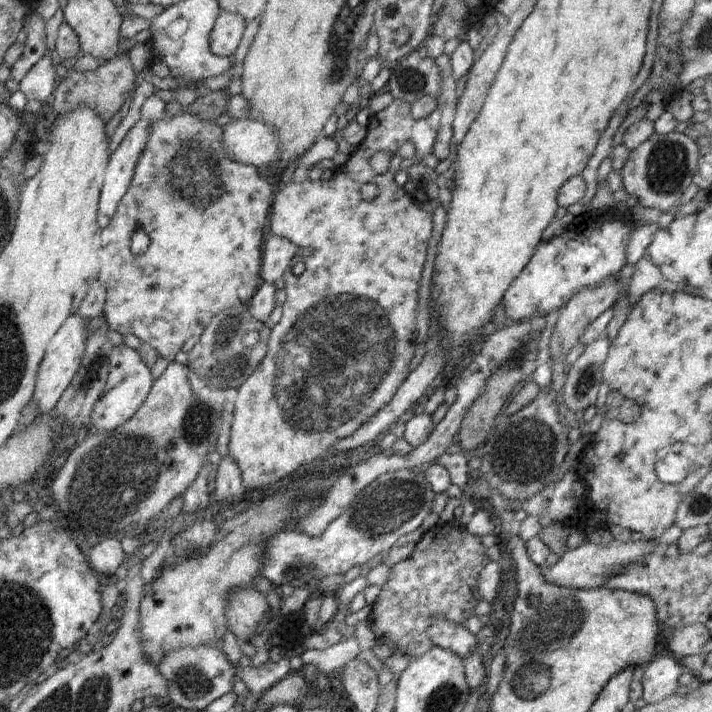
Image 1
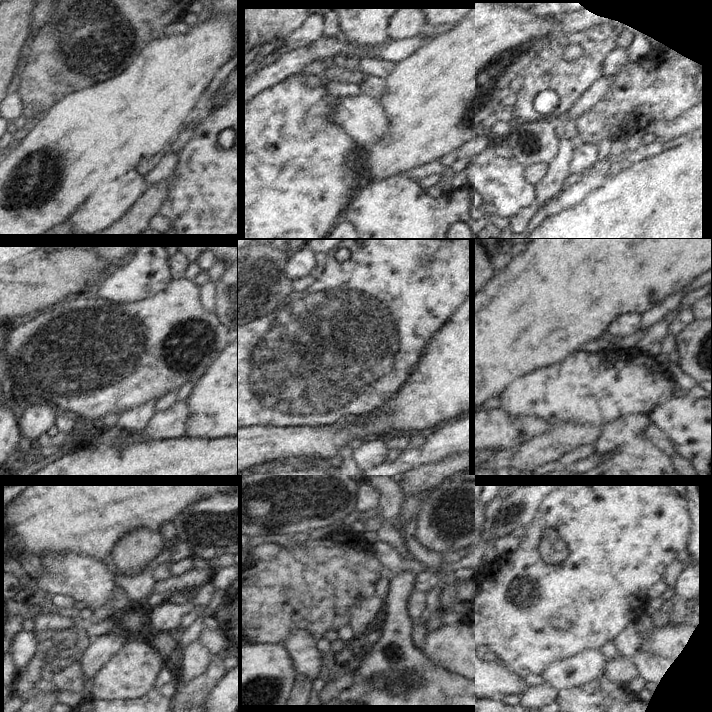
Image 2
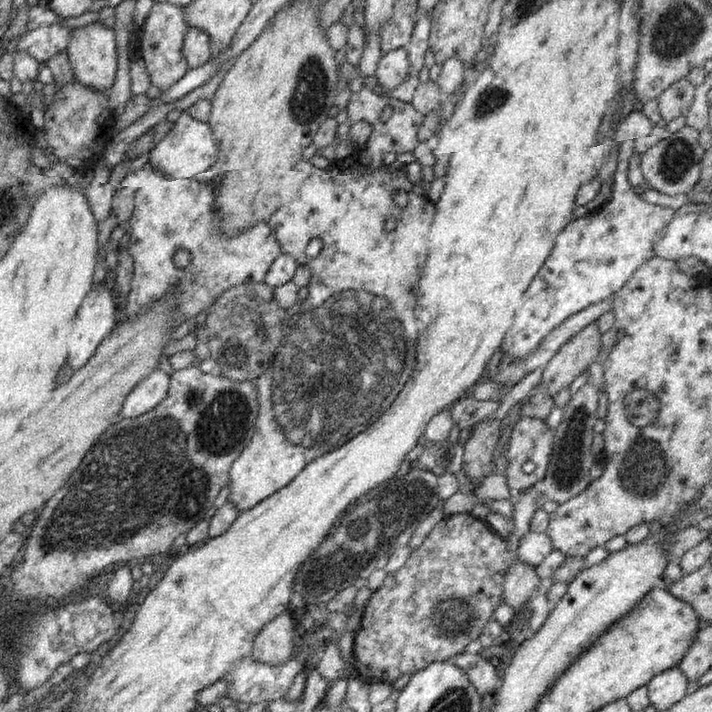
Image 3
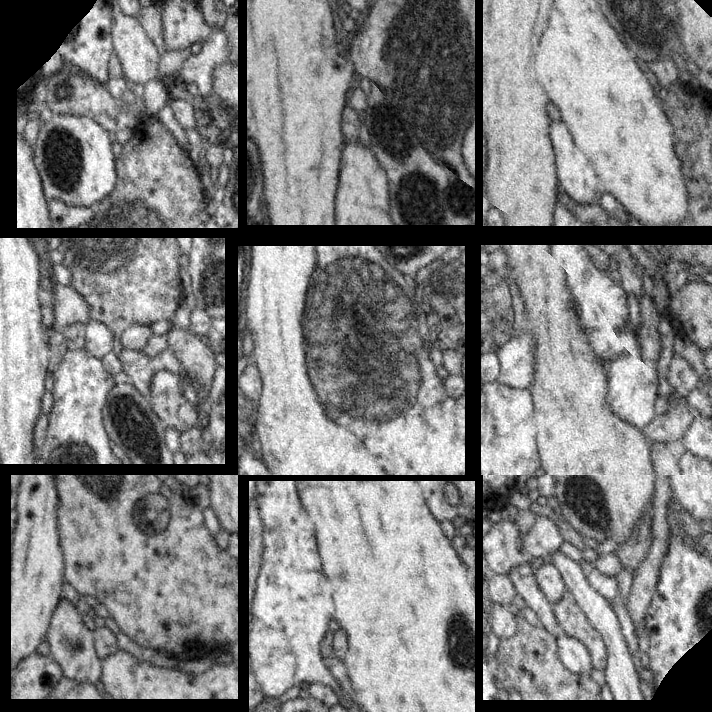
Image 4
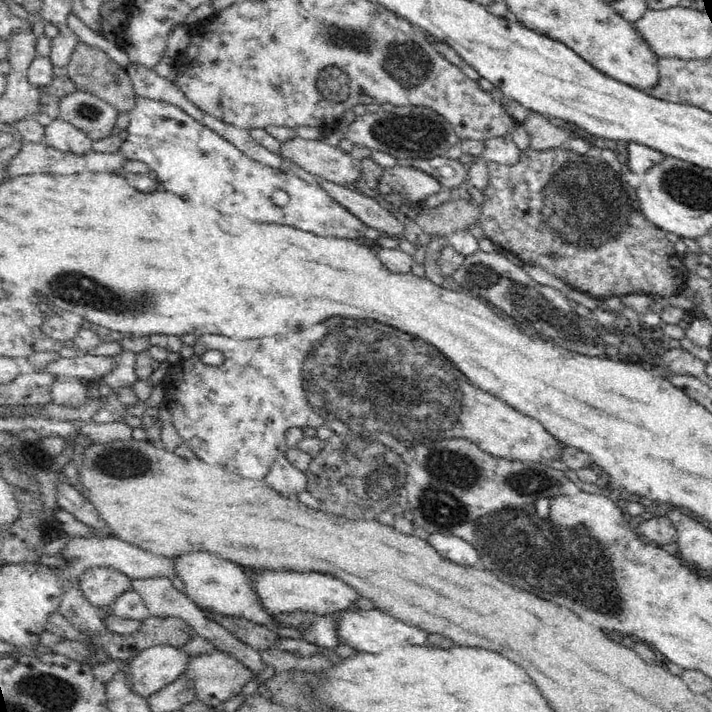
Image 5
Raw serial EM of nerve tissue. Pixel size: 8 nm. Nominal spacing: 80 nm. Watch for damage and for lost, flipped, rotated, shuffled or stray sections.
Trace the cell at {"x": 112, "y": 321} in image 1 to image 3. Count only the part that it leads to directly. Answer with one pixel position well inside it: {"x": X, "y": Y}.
{"x": 172, "y": 212}

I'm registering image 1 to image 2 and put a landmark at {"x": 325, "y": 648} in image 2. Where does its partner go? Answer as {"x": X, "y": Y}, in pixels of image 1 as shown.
{"x": 476, "y": 632}

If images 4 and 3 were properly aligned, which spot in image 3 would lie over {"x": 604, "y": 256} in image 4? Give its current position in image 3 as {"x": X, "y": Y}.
{"x": 122, "y": 242}

